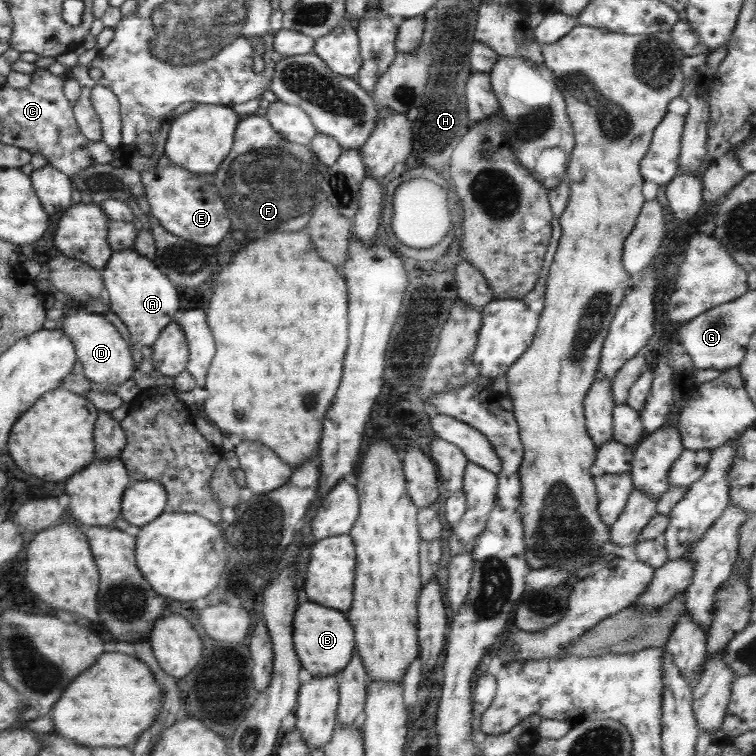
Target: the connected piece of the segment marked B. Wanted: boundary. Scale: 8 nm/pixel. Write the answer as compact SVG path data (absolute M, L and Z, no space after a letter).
M307 600L300 602L292 623L293 643L301 665L313 676L337 674L348 666L355 654L355 636L346 615L335 608L328 608Z

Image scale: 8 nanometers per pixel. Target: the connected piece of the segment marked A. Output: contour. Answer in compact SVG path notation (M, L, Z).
M134 250L113 252L102 269L104 287L110 296L110 309L130 331L136 346L150 346L158 340L160 331L180 313L180 296L176 285L154 264Z

